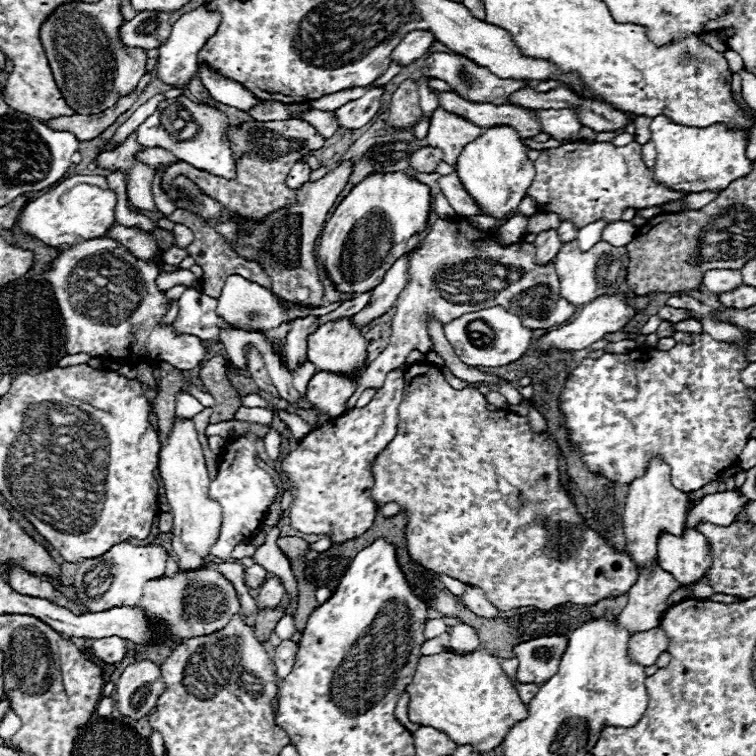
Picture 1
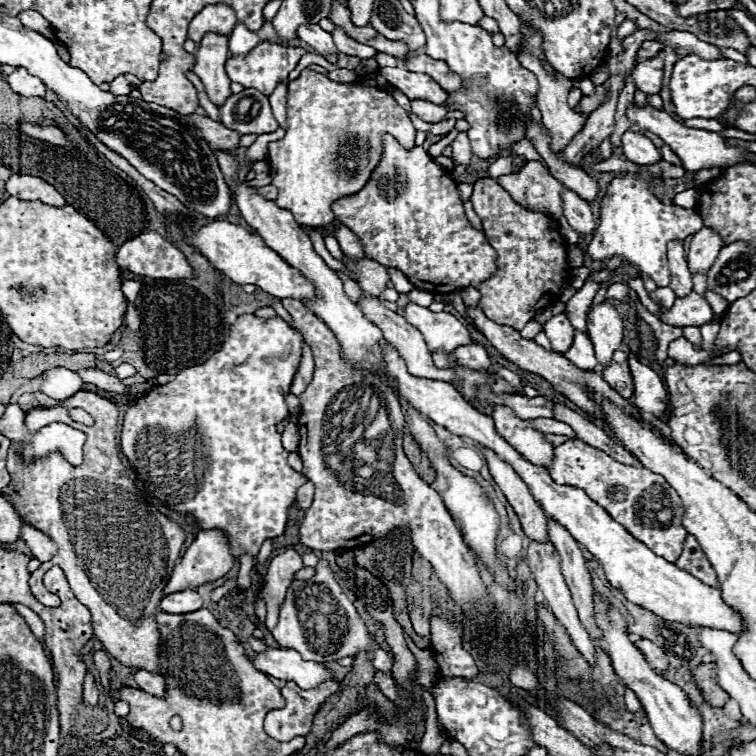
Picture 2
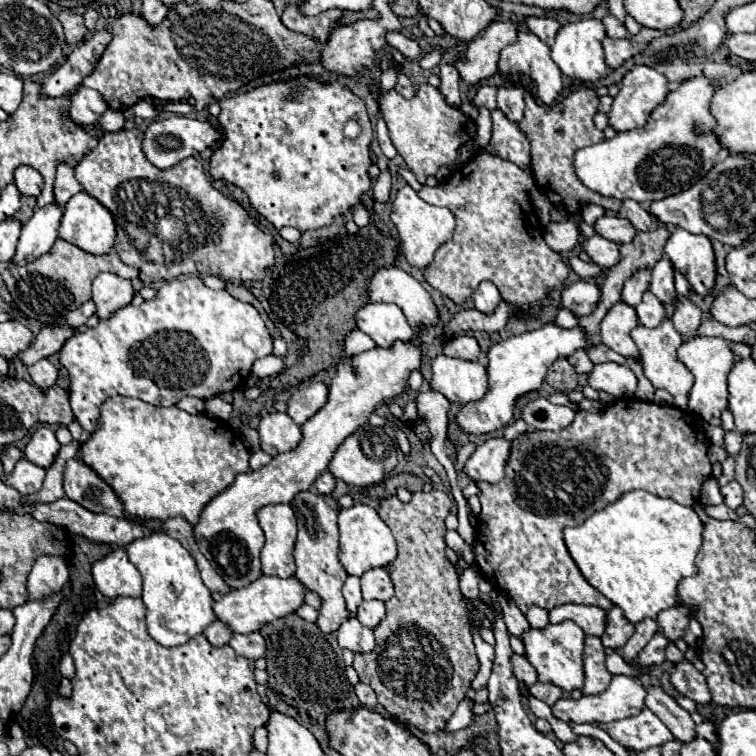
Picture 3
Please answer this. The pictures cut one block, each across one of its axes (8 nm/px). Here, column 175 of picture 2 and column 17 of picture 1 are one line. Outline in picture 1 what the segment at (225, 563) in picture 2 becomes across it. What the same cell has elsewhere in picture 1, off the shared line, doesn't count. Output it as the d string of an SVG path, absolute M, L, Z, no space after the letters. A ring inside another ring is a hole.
M12 568L10 576L8 576L8 584L12 584L14 592L20 592L24 596L36 596L36 598L44 598L44 600L56 600L56 588L54 584L32 576L28 572L24 572L22 568Z

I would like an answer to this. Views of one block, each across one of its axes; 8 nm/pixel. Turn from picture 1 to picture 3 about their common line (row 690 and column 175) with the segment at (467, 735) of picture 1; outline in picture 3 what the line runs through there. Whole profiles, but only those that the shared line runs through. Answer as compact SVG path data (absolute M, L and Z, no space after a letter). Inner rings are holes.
M114 396L114 398L108 398L102 408L100 408L100 420L98 420L98 428L90 434L90 438L86 442L82 442L82 448L80 448L80 460L84 460L88 466L92 466L100 478L104 478L108 484L112 484L112 488L116 490L116 494L120 496L120 500L124 502L124 510L126 514L130 516L136 516L136 518L156 518L156 520L166 520L166 518L174 518L174 516L182 516L184 520L188 520L192 526L200 520L200 512L204 510L204 506L216 496L220 494L222 490L226 490L236 474L240 472L250 472L250 466L248 466L248 460L250 460L250 450L244 446L242 442L242 436L236 434L236 432L226 432L230 428L226 428L222 424L222 420L216 420L216 418L210 418L206 414L188 414L176 406L170 406L170 408L162 408L162 406L152 406L152 404L146 404L142 400L134 400L134 398L126 398L126 396Z

